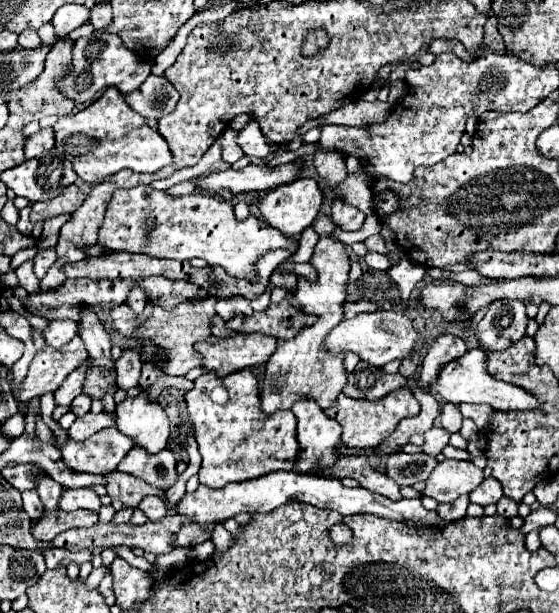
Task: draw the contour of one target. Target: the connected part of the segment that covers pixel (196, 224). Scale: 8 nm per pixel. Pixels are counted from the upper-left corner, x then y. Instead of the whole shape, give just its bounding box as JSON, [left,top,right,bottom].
[99,185,299,281]

